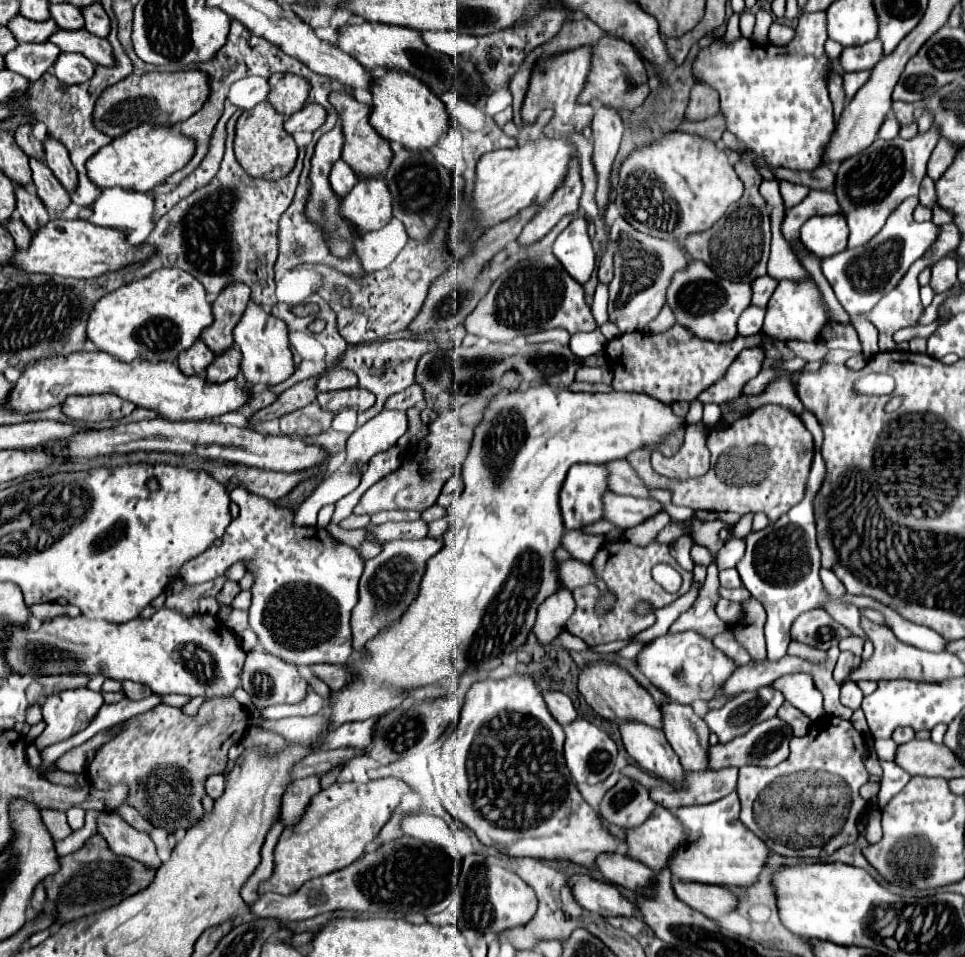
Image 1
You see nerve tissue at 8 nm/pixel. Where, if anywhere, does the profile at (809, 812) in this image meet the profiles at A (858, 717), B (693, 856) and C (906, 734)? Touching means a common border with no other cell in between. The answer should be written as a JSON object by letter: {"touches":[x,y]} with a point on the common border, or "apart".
{"A":{"touches":[856,729]},"B":{"touches":[746,826]},"C":"apart"}

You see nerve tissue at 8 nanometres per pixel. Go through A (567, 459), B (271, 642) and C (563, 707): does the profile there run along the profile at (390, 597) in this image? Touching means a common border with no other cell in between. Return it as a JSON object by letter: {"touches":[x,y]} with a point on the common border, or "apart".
{"A":{"touches":[407,608]},"B":{"touches":[355,606]},"C":"apart"}

